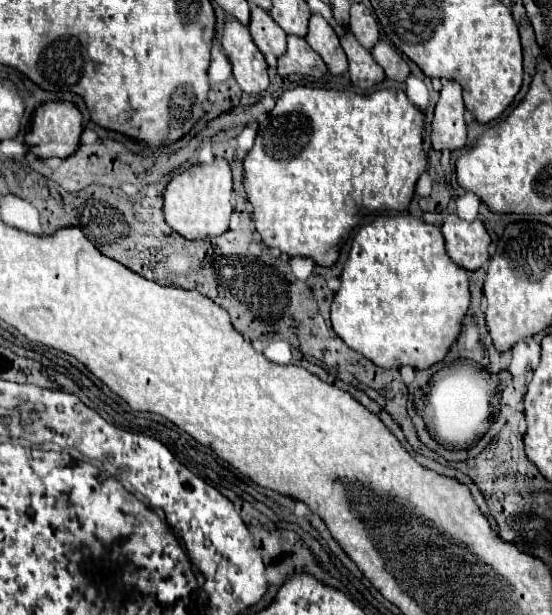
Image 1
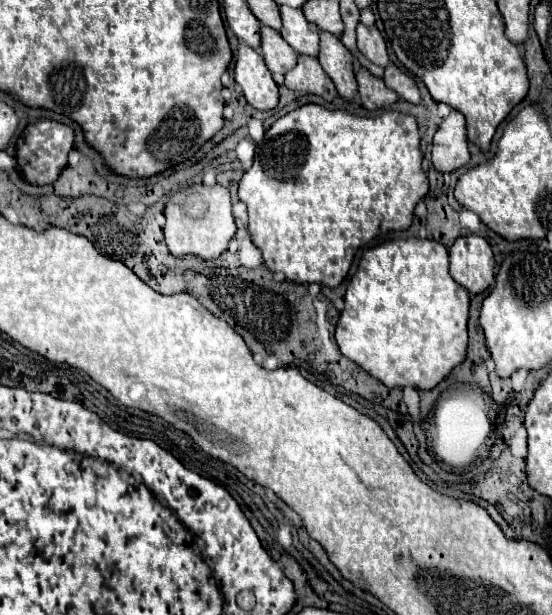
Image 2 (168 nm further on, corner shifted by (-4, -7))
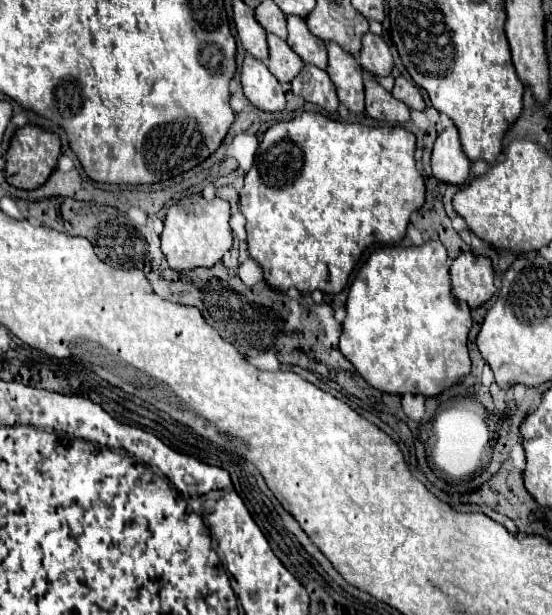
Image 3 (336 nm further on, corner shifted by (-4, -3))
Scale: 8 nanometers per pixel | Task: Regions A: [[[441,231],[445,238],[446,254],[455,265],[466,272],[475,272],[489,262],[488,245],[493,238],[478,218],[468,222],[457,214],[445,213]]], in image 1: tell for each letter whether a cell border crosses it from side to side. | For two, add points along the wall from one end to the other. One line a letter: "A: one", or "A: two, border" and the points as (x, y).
A: one

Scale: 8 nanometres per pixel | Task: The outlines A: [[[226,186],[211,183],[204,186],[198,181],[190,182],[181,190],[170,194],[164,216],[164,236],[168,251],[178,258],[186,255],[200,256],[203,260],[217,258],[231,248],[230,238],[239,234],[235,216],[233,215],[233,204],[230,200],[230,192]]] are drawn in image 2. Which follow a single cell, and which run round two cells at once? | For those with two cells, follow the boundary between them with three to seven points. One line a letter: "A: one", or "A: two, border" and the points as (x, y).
A: one

